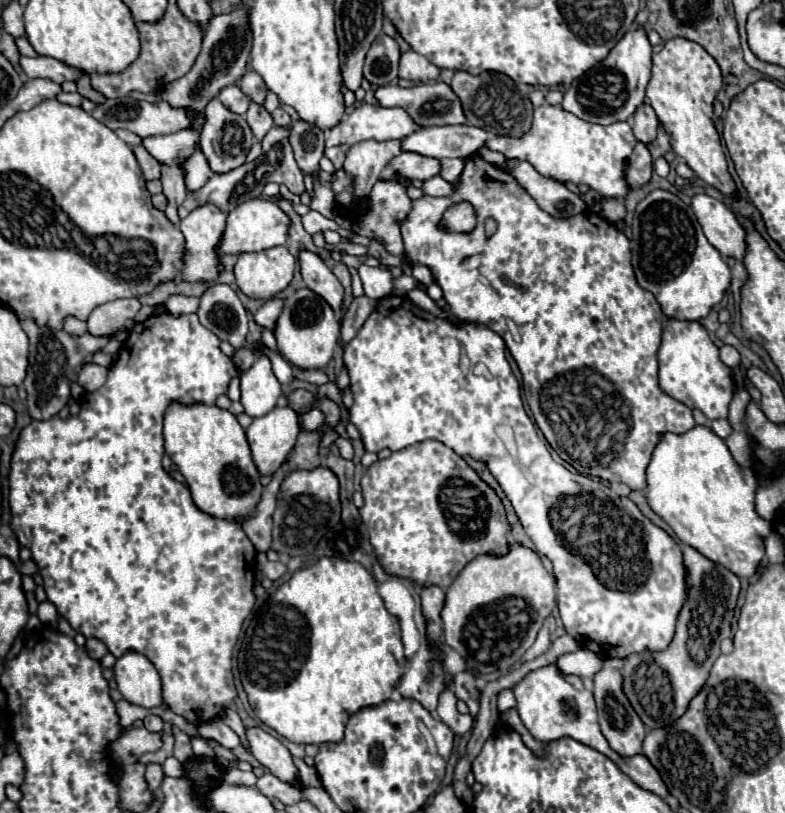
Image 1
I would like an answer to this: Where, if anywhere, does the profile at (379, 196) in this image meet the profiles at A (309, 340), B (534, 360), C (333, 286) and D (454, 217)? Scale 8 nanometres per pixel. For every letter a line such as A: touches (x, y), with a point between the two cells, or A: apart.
A: apart
B: touches (399, 229)
C: apart
D: apart

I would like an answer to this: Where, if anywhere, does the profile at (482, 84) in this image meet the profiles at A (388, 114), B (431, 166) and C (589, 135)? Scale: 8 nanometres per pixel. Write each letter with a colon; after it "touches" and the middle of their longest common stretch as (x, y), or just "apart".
A: apart
B: apart
C: touches (518, 137)

